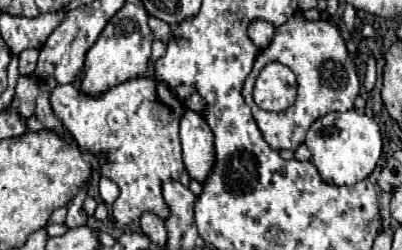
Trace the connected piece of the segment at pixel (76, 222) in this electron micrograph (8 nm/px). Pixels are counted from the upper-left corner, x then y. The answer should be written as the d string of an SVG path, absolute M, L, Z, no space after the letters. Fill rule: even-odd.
M85 185L80 189L77 197L73 199L73 202L69 204L69 212L67 212L67 220L65 220L65 226L67 228L77 228L77 226L85 226L87 222L87 214L83 212L83 203L87 197L88 187Z

